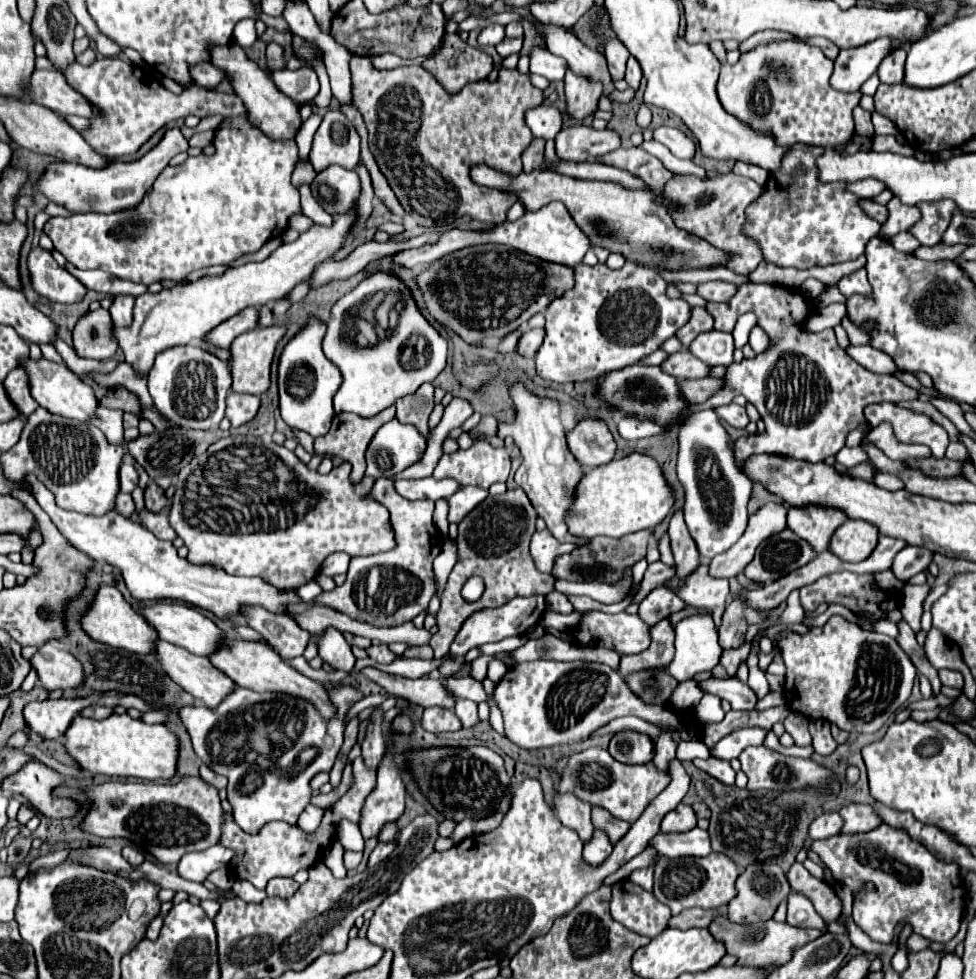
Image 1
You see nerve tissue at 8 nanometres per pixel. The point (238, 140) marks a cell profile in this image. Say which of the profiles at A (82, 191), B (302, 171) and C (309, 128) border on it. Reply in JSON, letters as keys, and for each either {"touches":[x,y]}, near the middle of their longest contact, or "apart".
{"A":{"touches":[124,208]},"B":{"touches":[292,173]},"C":{"touches":[297,146]}}

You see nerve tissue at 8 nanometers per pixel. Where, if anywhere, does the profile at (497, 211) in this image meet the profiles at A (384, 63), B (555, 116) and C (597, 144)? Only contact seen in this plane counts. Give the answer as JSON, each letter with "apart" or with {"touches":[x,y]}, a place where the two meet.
{"A":{"touches":[393,68]},"B":{"touches":[525,120]},"C":"apart"}

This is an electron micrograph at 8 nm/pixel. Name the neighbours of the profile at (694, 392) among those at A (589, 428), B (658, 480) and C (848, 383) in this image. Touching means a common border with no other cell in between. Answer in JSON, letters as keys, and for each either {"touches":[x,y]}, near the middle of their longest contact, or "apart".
{"A":"apart","B":"apart","C":{"touches":[712,395]}}

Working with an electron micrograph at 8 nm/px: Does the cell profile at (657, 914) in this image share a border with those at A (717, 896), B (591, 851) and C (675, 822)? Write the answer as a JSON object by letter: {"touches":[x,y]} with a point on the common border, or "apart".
{"A":{"touches":[662,903]},"B":"apart","C":"apart"}

